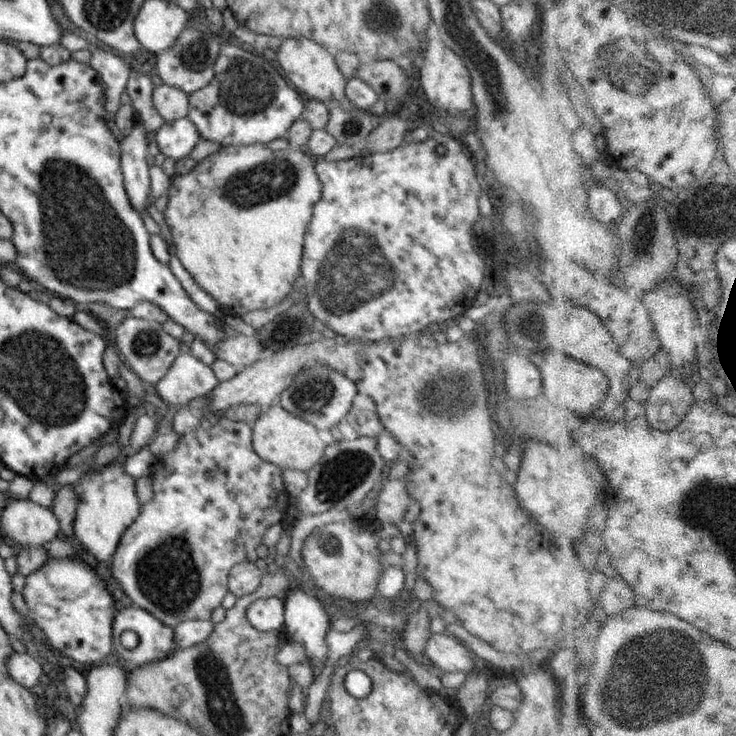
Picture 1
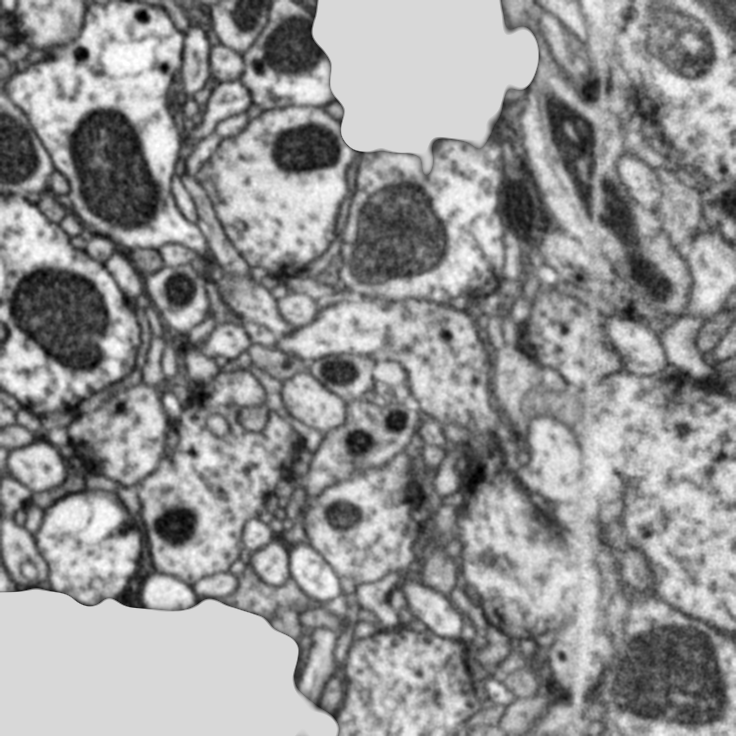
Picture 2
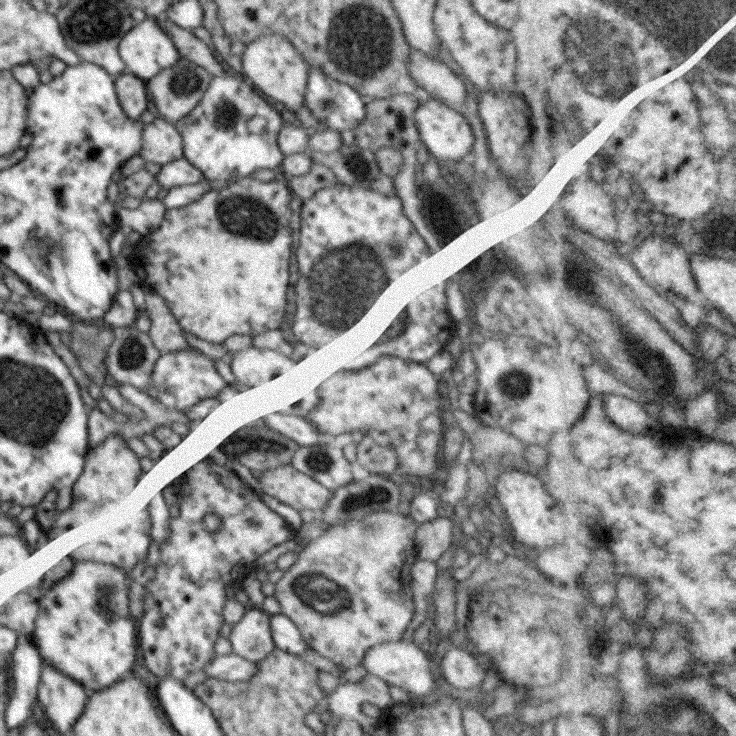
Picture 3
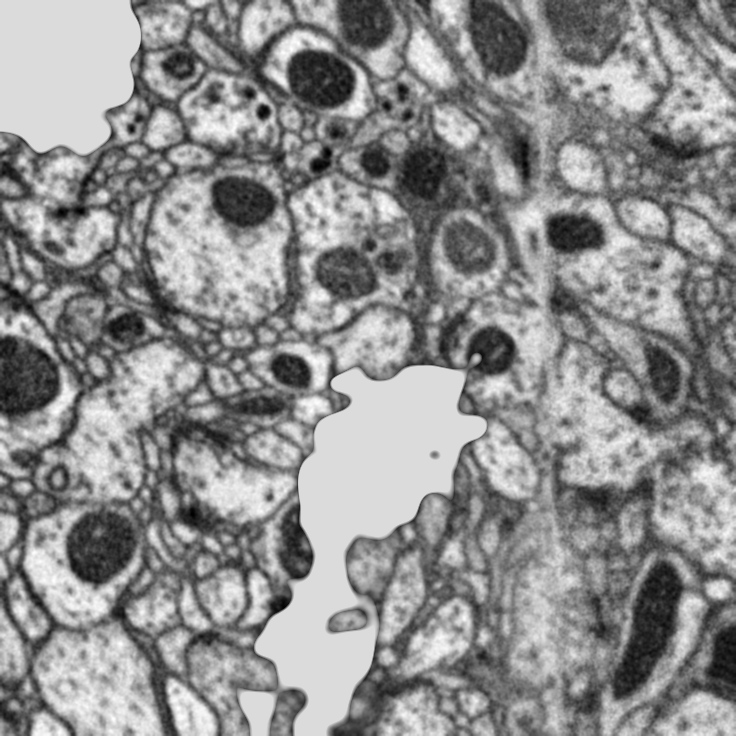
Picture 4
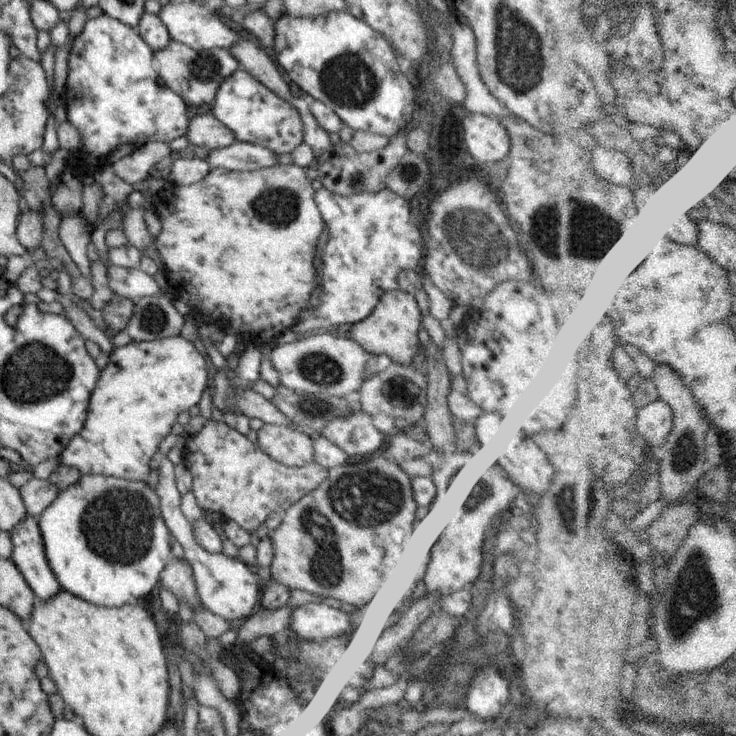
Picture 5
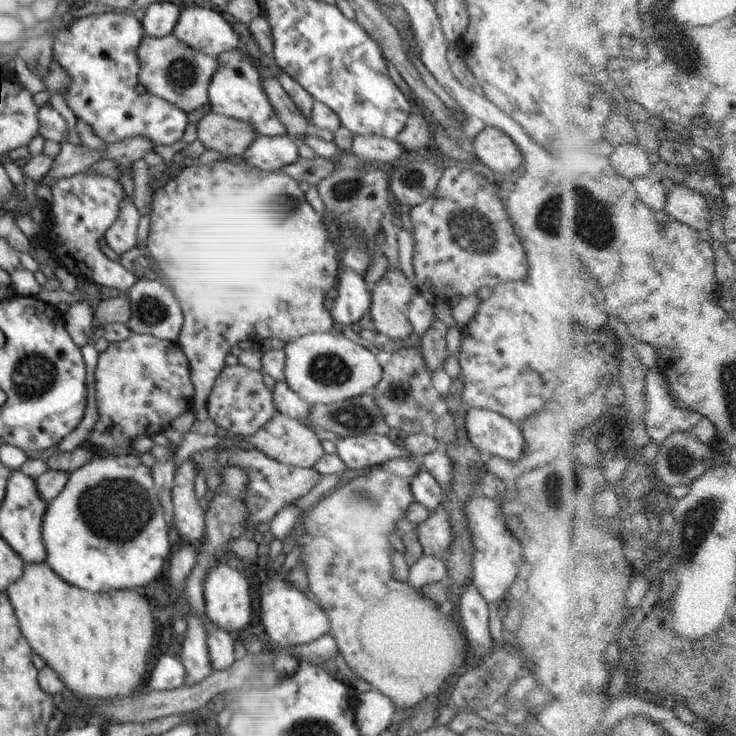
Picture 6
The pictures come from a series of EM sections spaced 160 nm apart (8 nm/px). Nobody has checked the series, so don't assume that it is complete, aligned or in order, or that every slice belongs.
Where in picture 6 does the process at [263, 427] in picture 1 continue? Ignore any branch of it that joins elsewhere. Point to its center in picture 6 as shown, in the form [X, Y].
[284, 439]

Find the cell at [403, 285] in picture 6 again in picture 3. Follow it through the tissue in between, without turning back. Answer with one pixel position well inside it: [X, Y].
[401, 398]

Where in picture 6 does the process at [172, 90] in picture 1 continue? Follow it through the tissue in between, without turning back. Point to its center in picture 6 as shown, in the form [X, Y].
[233, 137]

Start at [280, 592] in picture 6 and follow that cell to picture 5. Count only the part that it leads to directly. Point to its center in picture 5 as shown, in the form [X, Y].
[311, 622]

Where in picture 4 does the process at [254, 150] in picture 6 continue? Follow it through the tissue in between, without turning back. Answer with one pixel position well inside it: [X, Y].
[189, 155]

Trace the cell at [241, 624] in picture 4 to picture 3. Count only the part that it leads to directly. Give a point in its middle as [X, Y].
[285, 633]

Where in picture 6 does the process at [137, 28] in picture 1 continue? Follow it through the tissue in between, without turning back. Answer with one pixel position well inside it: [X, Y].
[204, 28]

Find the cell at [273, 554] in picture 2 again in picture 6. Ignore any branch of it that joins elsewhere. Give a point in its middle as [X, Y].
[228, 594]

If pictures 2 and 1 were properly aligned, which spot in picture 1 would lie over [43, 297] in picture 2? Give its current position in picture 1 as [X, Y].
[10, 357]

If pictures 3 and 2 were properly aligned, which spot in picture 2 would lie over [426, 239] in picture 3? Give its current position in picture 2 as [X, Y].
[480, 194]

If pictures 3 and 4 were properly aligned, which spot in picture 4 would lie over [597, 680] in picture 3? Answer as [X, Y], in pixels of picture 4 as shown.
[582, 645]

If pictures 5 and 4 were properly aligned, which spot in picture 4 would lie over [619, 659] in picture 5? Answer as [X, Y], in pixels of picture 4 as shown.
[593, 643]

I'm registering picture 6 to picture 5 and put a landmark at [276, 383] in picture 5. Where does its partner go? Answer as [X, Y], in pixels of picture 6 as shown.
[278, 379]

